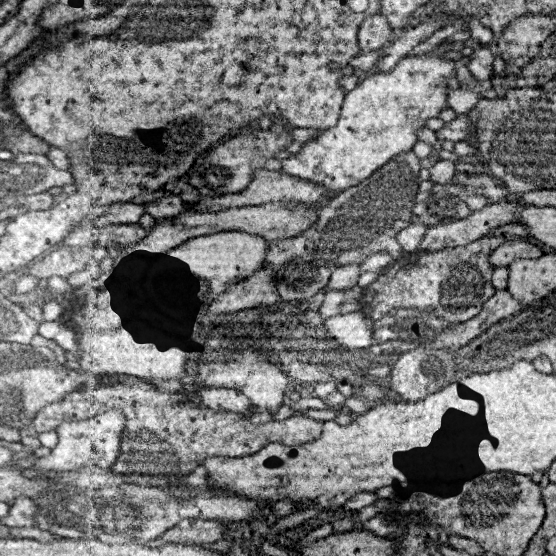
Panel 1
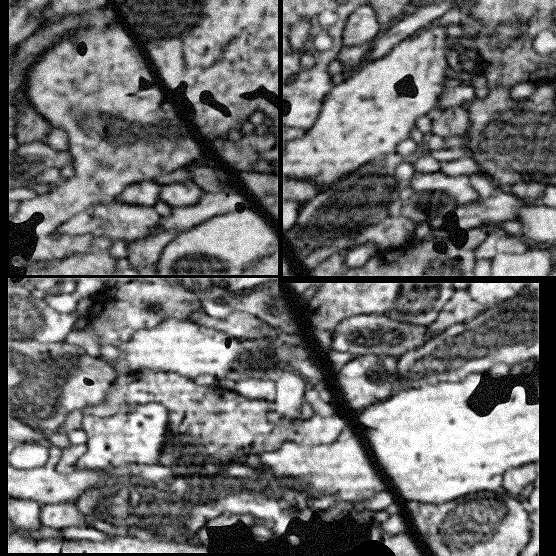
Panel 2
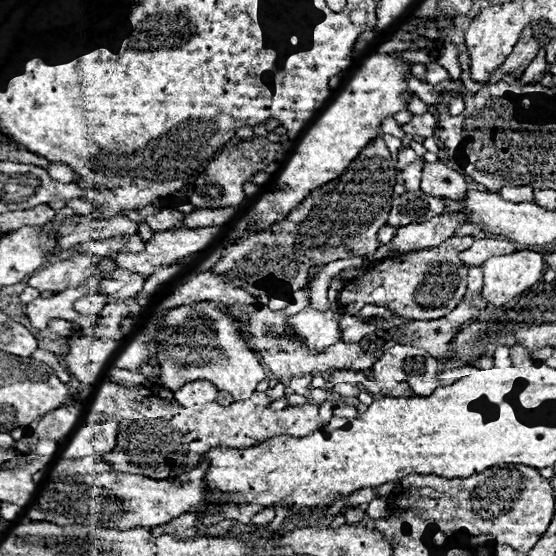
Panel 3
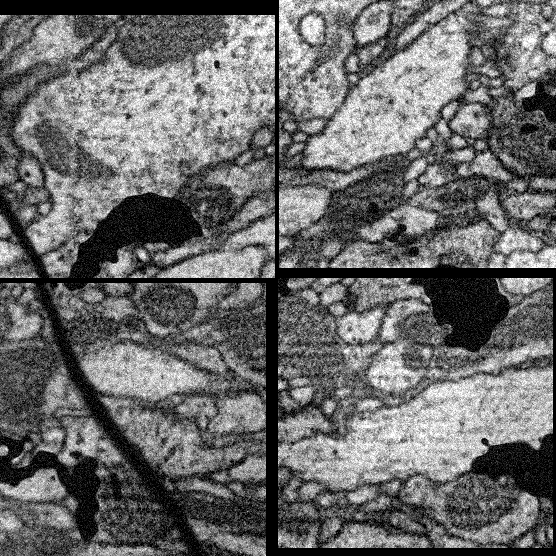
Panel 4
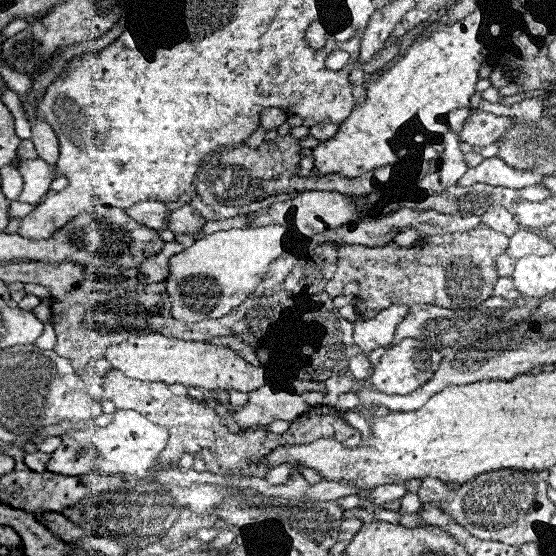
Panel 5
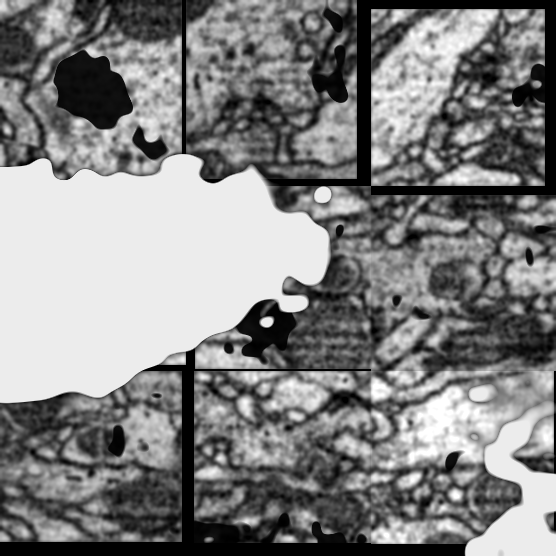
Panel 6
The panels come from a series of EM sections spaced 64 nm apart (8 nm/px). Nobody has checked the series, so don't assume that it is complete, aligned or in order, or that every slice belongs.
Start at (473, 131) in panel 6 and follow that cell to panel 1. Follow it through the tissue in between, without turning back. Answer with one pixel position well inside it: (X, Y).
(462, 129)

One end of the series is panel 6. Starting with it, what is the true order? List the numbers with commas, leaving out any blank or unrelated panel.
6, 5, 4, 2, 1, 3

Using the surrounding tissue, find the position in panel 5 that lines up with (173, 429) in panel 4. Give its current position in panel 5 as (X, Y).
(201, 415)

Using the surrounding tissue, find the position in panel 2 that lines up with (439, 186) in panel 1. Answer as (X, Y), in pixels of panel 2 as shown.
(420, 183)

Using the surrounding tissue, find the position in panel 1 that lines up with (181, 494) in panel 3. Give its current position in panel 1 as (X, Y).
(174, 503)

